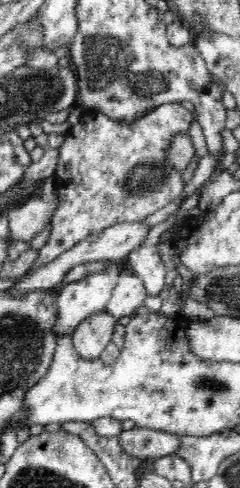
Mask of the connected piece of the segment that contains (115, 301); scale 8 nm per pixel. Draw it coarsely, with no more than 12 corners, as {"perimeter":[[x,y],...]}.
{"perimeter":[[123,273],[105,309],[131,316],[147,297],[143,281]]}

